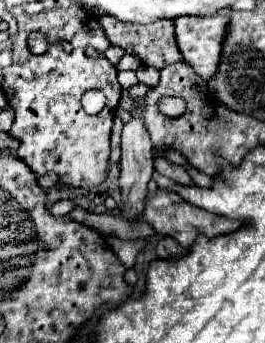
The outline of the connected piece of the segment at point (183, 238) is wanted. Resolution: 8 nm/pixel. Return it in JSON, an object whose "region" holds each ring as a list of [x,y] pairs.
{"region":[[[157,191],[153,197],[147,199],[145,203],[145,213],[143,213],[143,219],[161,235],[169,235],[173,237],[181,247],[185,249],[191,249],[197,235],[203,233],[205,237],[217,237],[217,235],[225,235],[225,233],[233,233],[241,227],[241,221],[233,221],[233,219],[227,219],[227,217],[221,217],[221,215],[215,215],[215,213],[209,213],[205,209],[199,209],[191,203],[187,203],[181,195],[177,193],[167,193],[167,191]]]}

